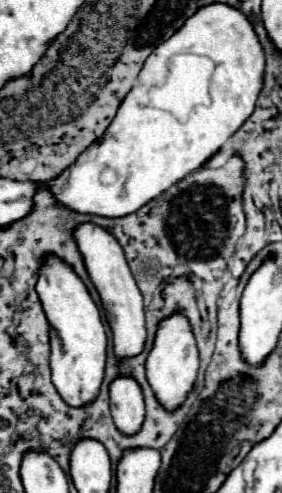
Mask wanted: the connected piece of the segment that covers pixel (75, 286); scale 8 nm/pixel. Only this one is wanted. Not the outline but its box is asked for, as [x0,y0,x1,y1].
[36,256,106,406]

